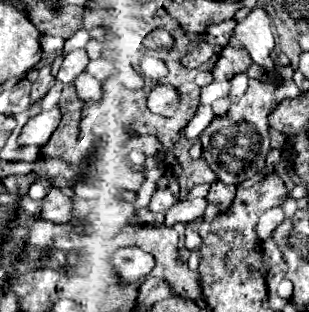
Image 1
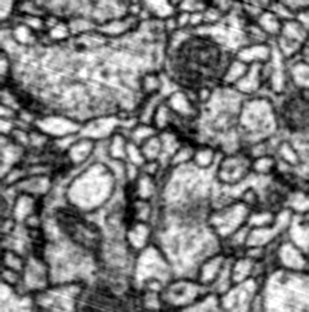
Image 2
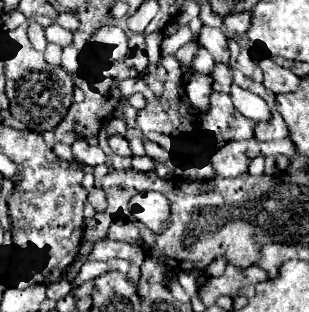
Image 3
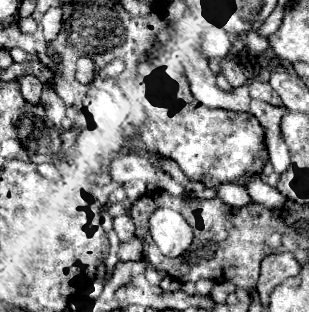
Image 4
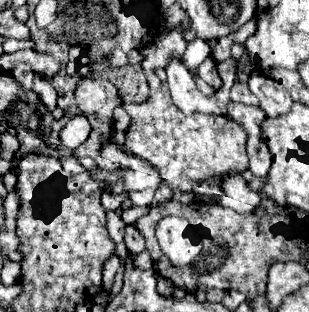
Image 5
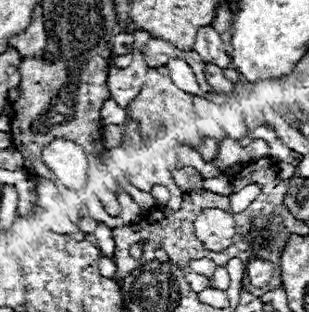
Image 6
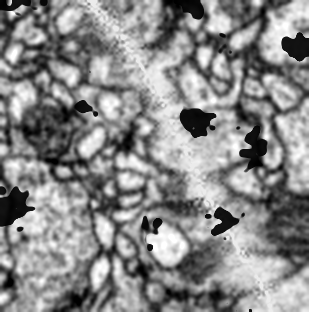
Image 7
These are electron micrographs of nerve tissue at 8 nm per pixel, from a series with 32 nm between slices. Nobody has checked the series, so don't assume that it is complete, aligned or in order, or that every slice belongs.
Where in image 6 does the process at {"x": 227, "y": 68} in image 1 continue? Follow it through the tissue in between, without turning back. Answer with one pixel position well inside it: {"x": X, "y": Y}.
{"x": 249, "y": 308}

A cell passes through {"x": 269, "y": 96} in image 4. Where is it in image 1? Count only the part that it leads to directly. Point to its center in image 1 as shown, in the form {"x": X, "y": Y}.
{"x": 44, "y": 81}

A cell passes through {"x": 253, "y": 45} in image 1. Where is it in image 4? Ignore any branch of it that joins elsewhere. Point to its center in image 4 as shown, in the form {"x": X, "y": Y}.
{"x": 6, "y": 4}

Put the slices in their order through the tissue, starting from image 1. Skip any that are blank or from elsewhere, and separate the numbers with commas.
1, 3, 6, 2, 7, 5, 4

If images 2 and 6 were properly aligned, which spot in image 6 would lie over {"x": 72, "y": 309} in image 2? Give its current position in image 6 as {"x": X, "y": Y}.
{"x": 43, "y": 37}

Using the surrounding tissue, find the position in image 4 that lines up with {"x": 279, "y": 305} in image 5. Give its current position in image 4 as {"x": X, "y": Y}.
{"x": 270, "y": 296}

